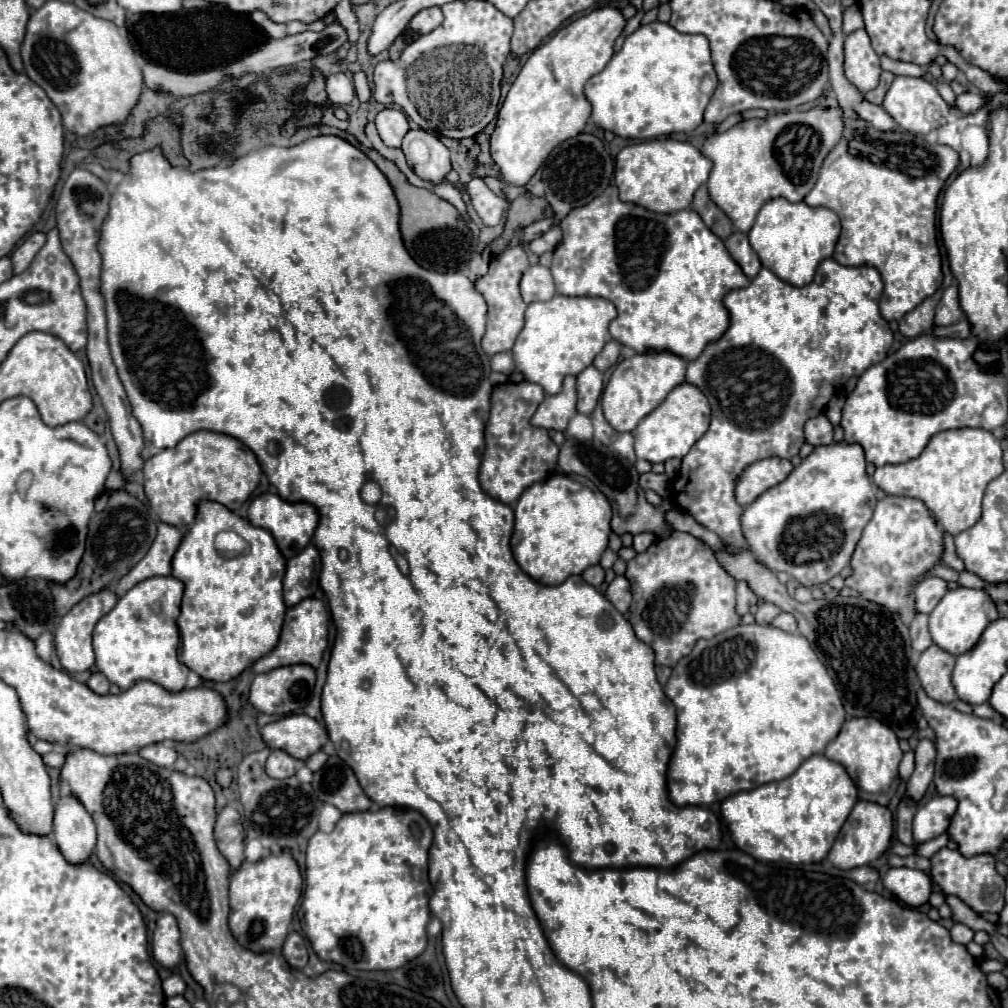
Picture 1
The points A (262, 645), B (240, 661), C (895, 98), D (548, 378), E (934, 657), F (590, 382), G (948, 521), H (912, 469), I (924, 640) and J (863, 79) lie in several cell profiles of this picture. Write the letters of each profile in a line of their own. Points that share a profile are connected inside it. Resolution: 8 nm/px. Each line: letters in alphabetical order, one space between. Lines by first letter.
A B
C
D
E
F
G H
I
J

